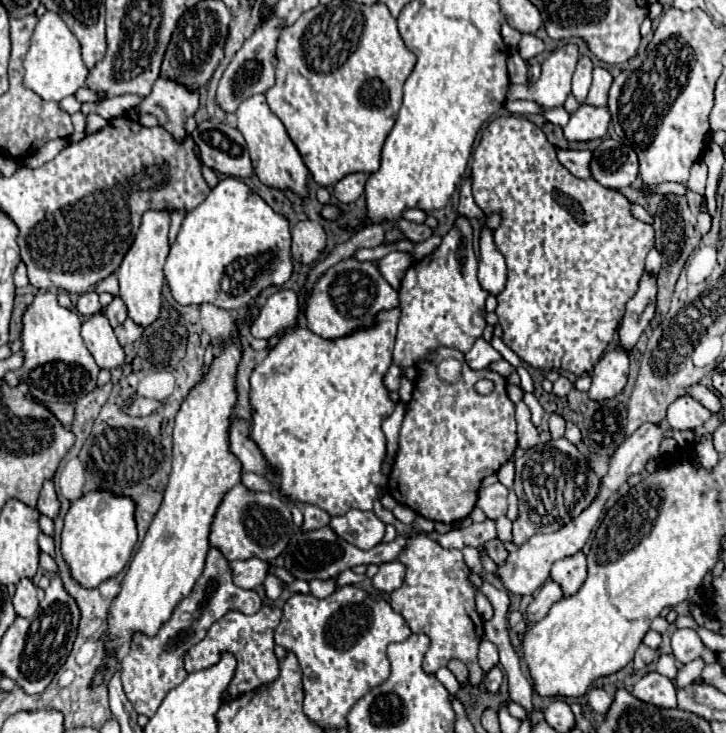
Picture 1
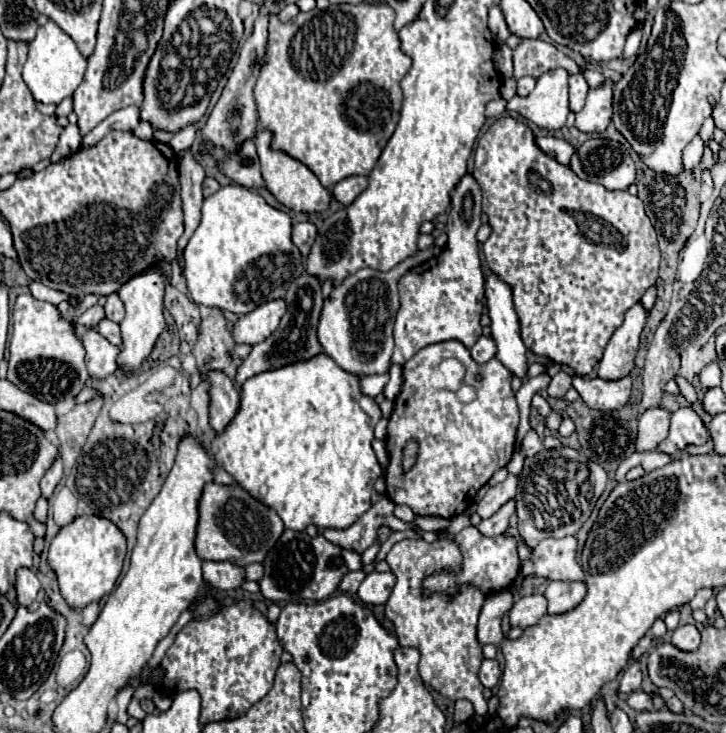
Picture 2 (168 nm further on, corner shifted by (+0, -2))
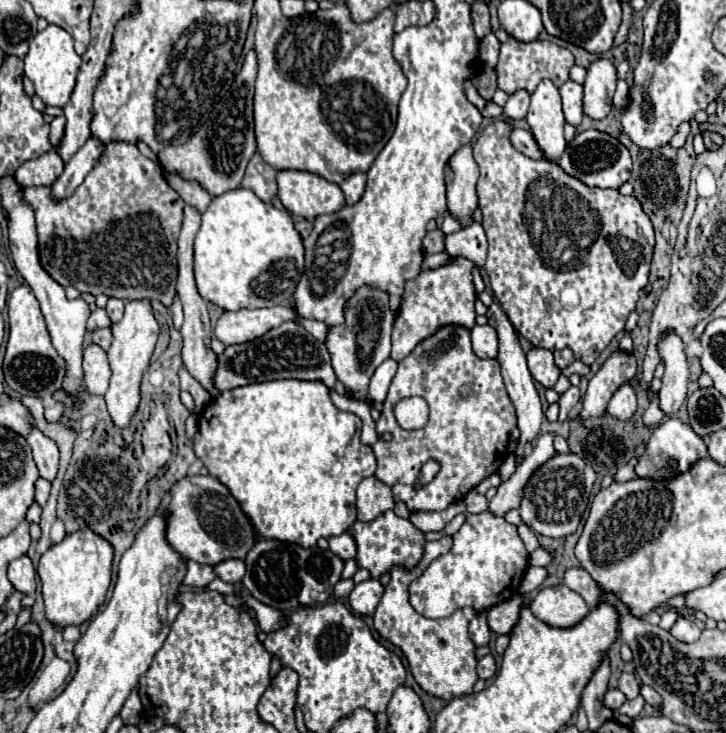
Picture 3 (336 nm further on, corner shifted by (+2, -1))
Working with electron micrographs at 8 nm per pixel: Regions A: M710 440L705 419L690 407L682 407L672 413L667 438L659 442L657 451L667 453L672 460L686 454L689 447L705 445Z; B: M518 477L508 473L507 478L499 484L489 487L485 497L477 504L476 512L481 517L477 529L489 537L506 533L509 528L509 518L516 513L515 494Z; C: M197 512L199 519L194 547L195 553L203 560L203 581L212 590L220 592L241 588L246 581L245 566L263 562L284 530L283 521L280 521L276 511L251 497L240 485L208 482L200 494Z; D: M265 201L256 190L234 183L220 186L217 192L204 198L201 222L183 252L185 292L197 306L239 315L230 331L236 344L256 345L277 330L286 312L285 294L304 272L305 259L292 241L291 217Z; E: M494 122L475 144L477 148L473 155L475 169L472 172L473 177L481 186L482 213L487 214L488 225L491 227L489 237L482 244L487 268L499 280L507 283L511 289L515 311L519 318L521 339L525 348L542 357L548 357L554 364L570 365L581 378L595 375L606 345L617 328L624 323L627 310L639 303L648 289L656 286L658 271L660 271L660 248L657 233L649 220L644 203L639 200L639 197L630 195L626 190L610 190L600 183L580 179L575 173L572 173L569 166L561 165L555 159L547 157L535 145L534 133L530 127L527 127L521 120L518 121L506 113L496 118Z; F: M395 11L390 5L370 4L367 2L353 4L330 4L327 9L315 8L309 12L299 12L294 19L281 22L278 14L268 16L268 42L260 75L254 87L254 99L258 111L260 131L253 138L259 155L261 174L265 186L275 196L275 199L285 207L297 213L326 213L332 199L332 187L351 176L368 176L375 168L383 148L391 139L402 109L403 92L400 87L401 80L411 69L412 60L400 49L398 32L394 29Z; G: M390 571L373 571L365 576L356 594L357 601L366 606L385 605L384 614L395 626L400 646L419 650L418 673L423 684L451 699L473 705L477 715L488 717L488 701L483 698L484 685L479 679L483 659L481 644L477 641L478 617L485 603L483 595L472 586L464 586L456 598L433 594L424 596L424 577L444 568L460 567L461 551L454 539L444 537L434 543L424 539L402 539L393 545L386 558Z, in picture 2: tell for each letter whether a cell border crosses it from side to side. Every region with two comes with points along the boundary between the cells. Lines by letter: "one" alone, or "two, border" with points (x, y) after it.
A: one
B: two, border (513, 498), (511, 497), (492, 514), (482, 519)
C: two, border (203, 561), (228, 560), (231, 563), (244, 567)
D: two, border (283, 299), (279, 298), (263, 302), (253, 310), (239, 316)
E: one
F: two, border (260, 128), (270, 132), (271, 148), (286, 152), (302, 162), (326, 188), (331, 190)
G: two, border (390, 569), (394, 574), (395, 581), (390, 590), (390, 595), (384, 604)

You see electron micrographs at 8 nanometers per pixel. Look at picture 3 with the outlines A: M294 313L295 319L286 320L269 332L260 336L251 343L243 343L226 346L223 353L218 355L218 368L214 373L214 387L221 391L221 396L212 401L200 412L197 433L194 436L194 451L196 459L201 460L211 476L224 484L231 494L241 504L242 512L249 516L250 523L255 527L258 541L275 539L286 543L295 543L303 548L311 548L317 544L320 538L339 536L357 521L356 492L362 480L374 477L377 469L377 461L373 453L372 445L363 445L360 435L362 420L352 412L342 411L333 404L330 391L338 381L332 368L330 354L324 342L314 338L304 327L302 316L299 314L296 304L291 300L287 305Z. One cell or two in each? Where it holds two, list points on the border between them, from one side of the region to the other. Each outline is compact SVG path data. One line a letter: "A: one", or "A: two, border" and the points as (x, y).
A: two, border (330, 390), (319, 379), (283, 378), (247, 383), (244, 386), (233, 387), (222, 392)

